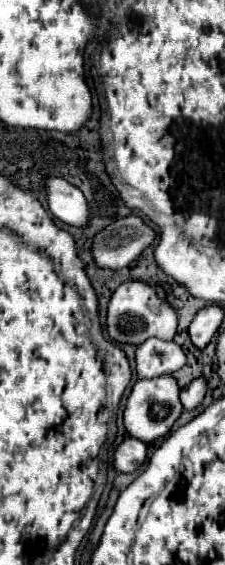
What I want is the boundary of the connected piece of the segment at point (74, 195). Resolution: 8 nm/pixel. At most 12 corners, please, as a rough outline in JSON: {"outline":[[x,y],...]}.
{"outline":[[45,176],[43,188],[55,218],[87,226],[87,202],[63,178]]}

